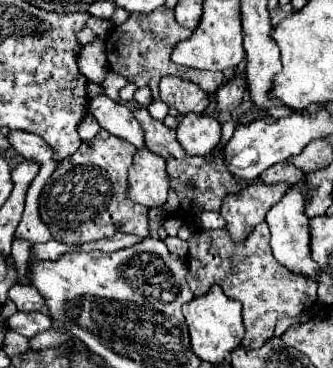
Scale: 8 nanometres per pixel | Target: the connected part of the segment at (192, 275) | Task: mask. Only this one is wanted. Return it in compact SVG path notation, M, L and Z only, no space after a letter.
M261 222L249 238L239 244L233 242L227 232L195 232L189 238L187 268L187 284L195 296L205 294L213 284L219 284L229 298L243 304L243 324L247 332L241 344L245 348L261 348L265 340L273 338L279 318L299 316L317 300L317 284L313 280L309 282L303 276L291 274L273 258L267 222Z

